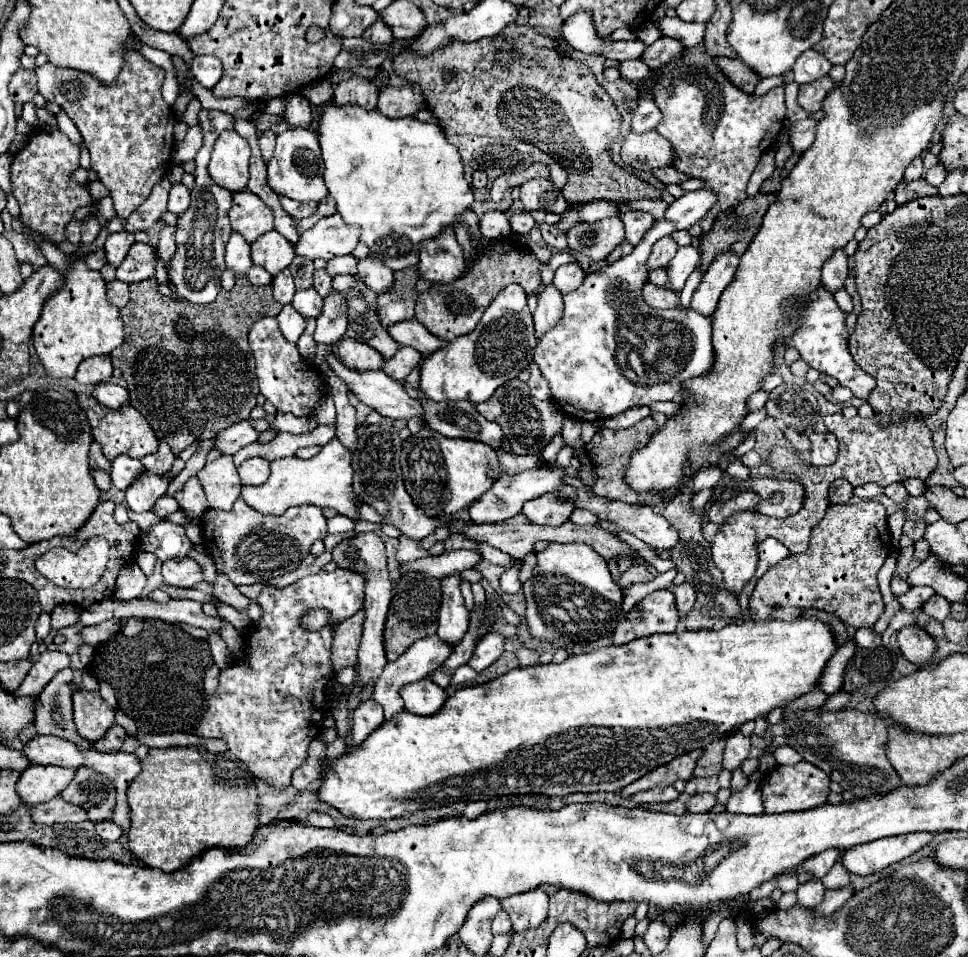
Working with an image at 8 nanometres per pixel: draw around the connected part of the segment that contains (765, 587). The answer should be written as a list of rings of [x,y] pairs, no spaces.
[[[864,500],[860,504],[832,504],[826,510],[826,516],[814,526],[808,550],[790,554],[766,570],[758,580],[750,598],[750,616],[754,620],[794,620],[806,608],[822,608],[834,612],[852,628],[872,628],[884,612],[876,574],[890,550],[886,510],[880,502]]]

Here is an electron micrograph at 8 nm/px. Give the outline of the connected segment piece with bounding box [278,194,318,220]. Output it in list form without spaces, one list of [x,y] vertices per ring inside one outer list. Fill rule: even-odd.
[[[278,196],[280,198],[280,204],[282,208],[294,218],[294,220],[300,220],[300,218],[306,218],[306,216],[312,216],[316,212],[316,202],[296,202],[296,200],[290,200],[286,196]]]

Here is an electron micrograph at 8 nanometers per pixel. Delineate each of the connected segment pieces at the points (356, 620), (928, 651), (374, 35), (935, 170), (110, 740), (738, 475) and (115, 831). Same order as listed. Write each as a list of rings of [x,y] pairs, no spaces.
[[[358,610],[354,616],[346,618],[336,628],[334,642],[332,642],[332,668],[334,668],[334,672],[356,664],[362,622],[364,622],[364,612]]]
[[[904,626],[898,632],[898,646],[902,656],[918,666],[928,664],[936,654],[934,638],[920,626]]]
[[[378,18],[376,24],[372,24],[372,28],[368,28],[368,32],[364,32],[366,40],[372,40],[374,44],[390,44],[392,32],[386,24],[382,24],[382,20]]]
[[[942,164],[932,166],[932,168],[926,172],[926,176],[924,176],[924,180],[926,180],[928,184],[932,184],[932,186],[938,186],[938,184],[940,184],[944,178],[946,178],[946,172],[944,172]]]
[[[114,724],[110,730],[108,730],[108,736],[104,736],[104,740],[100,740],[100,744],[94,744],[98,750],[104,750],[104,752],[116,752],[122,748],[126,740],[126,732],[122,726]]]
[[[736,458],[734,462],[730,462],[730,464],[728,464],[726,472],[728,472],[732,478],[736,478],[736,480],[744,480],[744,478],[748,476],[748,472],[750,472],[750,470],[742,464],[742,460],[740,460],[740,458]]]
[[[110,820],[98,822],[98,824],[96,824],[96,830],[98,830],[98,834],[100,834],[102,840],[118,840],[118,838],[122,836],[120,826],[116,826],[116,824],[110,822]]]

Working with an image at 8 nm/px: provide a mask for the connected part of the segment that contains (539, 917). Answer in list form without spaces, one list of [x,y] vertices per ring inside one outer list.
[[[540,888],[514,894],[510,898],[504,898],[500,904],[508,912],[514,932],[536,928],[548,916],[548,896]]]

